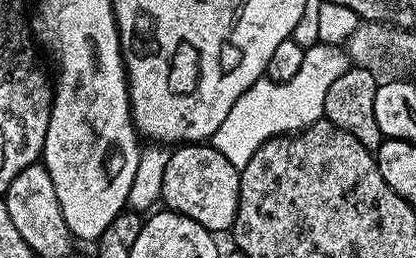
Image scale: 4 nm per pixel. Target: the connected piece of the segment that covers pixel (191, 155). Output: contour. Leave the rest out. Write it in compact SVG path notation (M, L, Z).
M179 144L171 150L165 180L161 184L162 205L175 214L197 220L201 228L212 232L230 231L239 207L240 167L229 164L210 144Z

